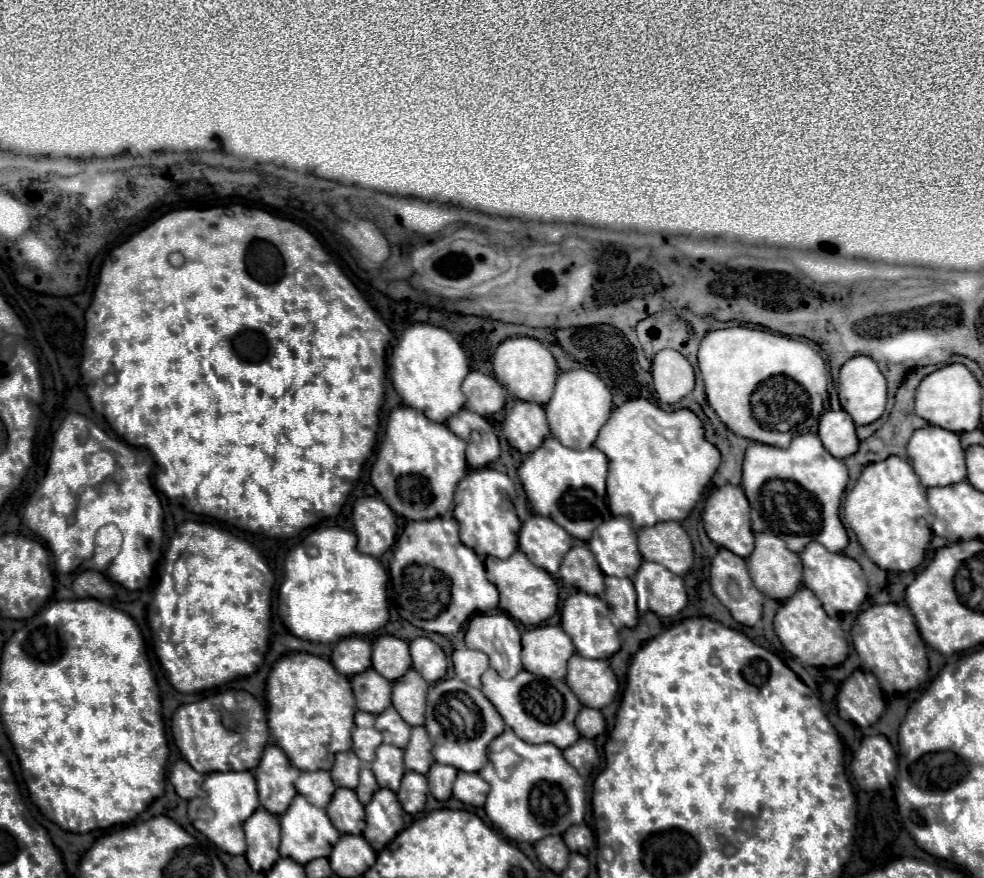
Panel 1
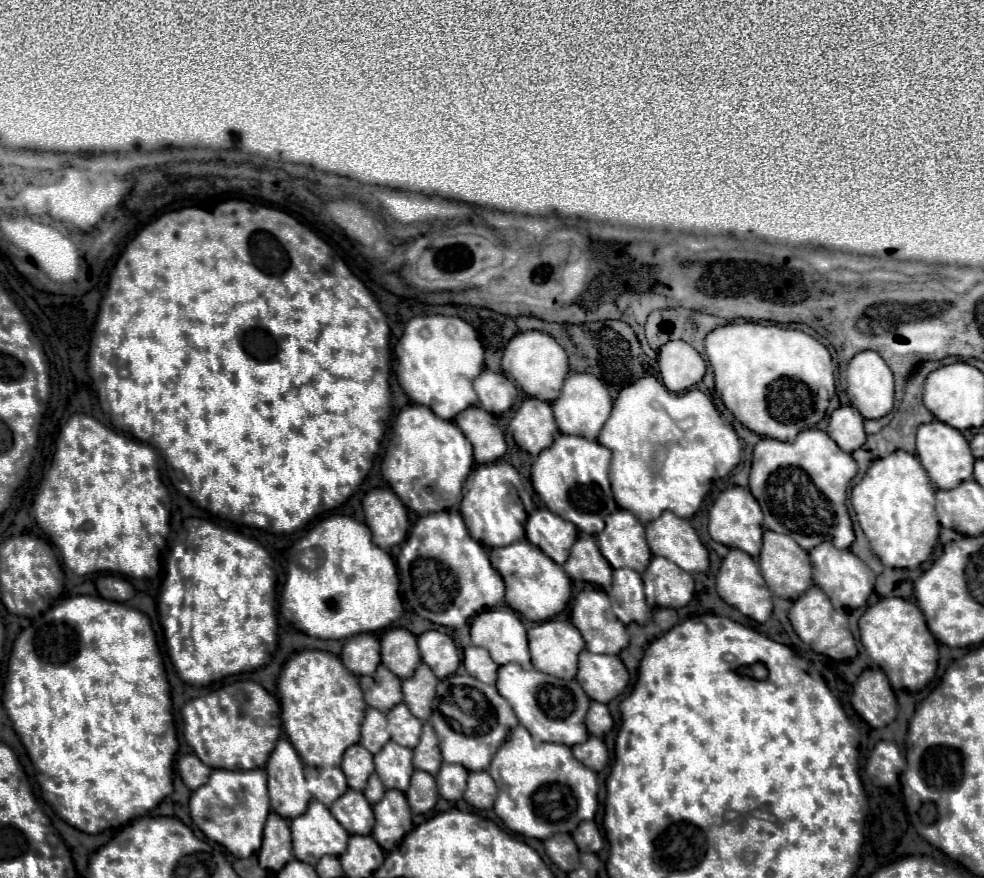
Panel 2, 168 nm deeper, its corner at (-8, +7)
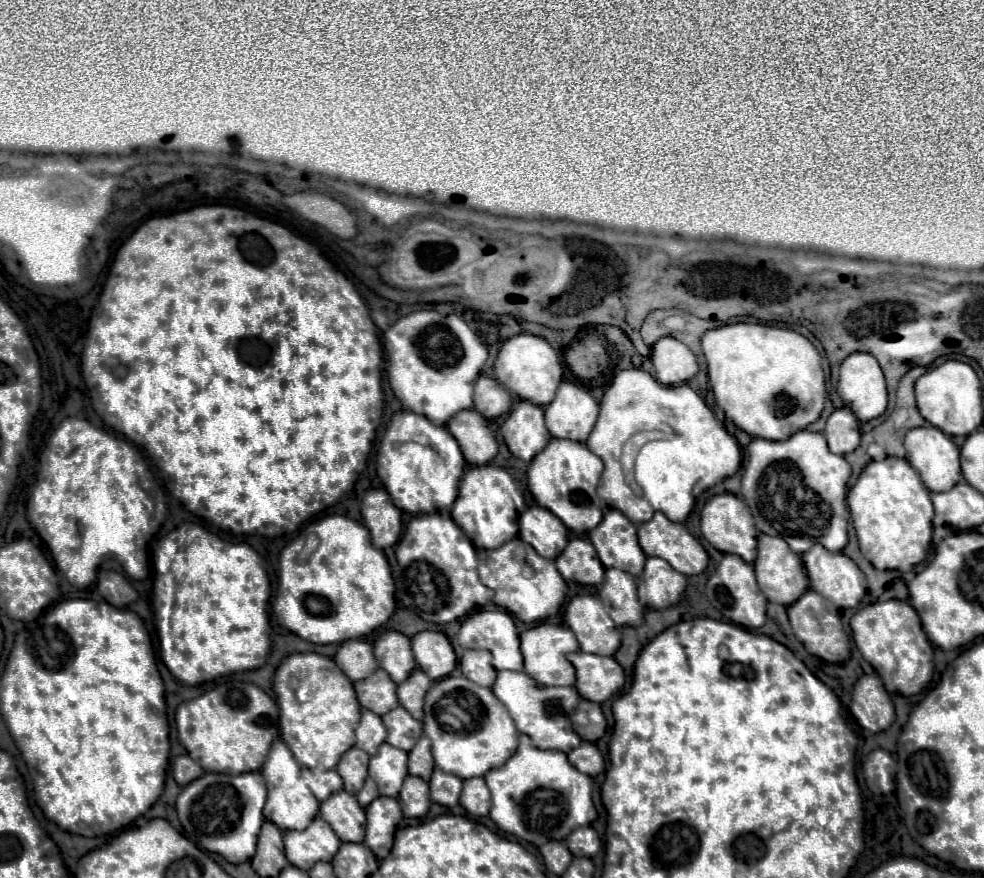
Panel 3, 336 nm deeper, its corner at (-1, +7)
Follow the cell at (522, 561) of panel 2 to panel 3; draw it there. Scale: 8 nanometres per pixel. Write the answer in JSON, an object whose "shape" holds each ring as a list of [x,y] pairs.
{"shape":[[[513,538],[495,550],[481,550],[479,578],[495,592],[493,602],[525,624],[555,616],[566,597],[567,584],[557,572],[555,562],[537,556],[537,552],[533,552],[533,548],[529,548],[521,538]]]}

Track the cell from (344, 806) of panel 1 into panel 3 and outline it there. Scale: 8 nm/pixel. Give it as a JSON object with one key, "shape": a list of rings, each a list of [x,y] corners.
{"shape":[[[341,790],[341,792],[329,796],[327,800],[321,802],[319,816],[323,820],[329,820],[329,826],[333,828],[333,832],[337,832],[337,836],[341,836],[341,842],[363,842],[363,838],[365,838],[365,812],[359,806],[355,794]]]}

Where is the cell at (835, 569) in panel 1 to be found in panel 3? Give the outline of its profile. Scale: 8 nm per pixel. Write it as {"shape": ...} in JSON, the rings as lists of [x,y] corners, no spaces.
{"shape":[[[813,544],[813,548],[803,554],[803,564],[809,576],[811,590],[821,594],[825,600],[831,600],[831,604],[835,604],[837,608],[855,608],[863,600],[867,592],[865,574],[843,552],[829,552],[827,548],[821,548],[821,544]]]}

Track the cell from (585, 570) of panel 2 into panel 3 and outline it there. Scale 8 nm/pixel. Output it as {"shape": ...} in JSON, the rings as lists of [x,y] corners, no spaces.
{"shape":[[[569,540],[565,552],[555,560],[555,566],[565,580],[575,580],[585,586],[603,584],[605,568],[601,560],[597,560],[597,552],[589,540]]]}

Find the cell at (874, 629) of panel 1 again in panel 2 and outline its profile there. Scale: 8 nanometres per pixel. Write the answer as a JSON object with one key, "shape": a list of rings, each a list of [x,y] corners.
{"shape":[[[884,598],[870,606],[858,620],[860,642],[868,656],[886,672],[894,690],[920,692],[938,668],[938,642],[926,626],[920,608],[904,598]]]}

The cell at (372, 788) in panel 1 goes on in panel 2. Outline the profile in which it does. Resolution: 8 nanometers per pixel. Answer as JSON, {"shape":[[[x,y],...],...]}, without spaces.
{"shape":[[[376,774],[370,776],[368,786],[366,786],[366,790],[364,790],[364,796],[366,796],[366,800],[368,800],[370,804],[376,804],[376,802],[384,796],[384,786],[382,786],[382,782],[380,782],[380,778],[378,778]]]}

